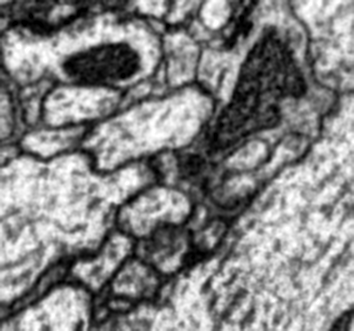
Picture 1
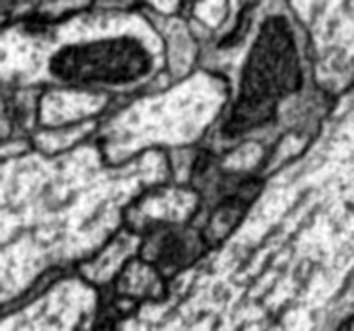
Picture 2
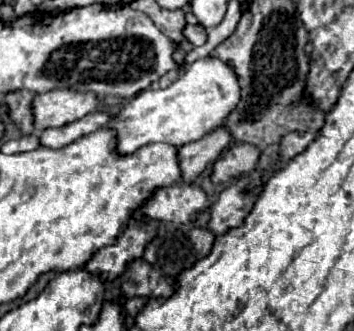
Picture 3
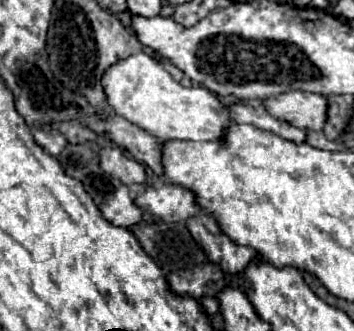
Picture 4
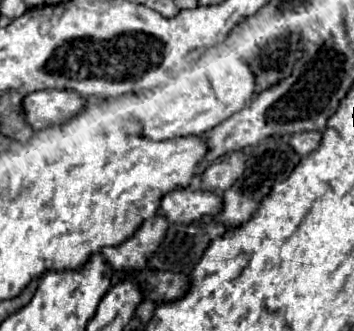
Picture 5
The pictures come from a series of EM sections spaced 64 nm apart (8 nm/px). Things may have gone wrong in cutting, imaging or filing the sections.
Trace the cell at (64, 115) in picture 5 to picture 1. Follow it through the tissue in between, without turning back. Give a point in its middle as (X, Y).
(64, 106)

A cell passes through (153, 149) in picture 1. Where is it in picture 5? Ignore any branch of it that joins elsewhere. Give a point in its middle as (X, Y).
(205, 94)

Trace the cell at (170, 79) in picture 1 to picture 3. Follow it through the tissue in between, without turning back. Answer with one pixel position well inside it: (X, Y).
(170, 23)

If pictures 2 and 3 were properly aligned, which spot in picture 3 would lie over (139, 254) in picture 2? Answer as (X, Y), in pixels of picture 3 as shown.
(139, 254)

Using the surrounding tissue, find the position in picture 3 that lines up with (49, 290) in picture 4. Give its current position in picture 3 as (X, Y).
(304, 290)

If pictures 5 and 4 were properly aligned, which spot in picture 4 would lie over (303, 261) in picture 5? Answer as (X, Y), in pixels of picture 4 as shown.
(45, 258)

